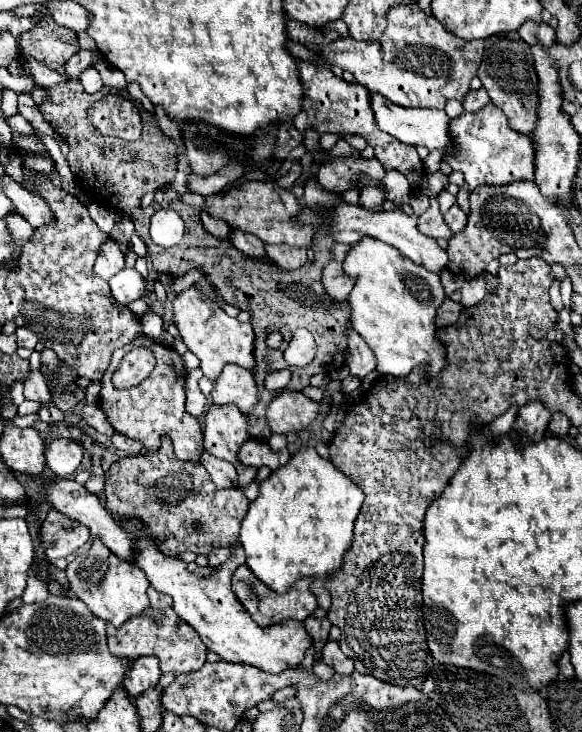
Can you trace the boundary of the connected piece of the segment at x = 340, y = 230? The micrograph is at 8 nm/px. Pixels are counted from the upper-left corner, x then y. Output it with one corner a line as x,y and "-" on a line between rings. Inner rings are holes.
420,193
412,194
409,204
414,211
412,217
405,215
399,209
395,209
395,211
371,211
371,209
363,209
363,207
357,207
351,203
337,203
337,205
333,205
333,215
329,217
333,239
337,243
357,243
363,237
373,237
373,239
379,239
379,241
389,243
391,247
399,249
411,261
425,265
425,269
441,273
447,267
447,253
437,245
437,241
425,237
417,229
417,219
430,207
429,198

